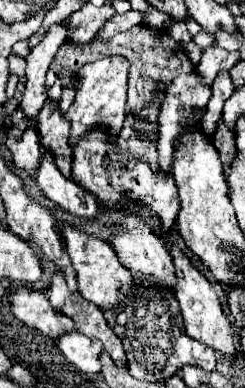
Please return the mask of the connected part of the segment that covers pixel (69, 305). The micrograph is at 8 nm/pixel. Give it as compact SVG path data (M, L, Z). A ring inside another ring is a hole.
M58 271L54 273L46 295L54 309L66 313L74 321L76 331L88 337L98 337L104 343L106 353L114 359L114 363L120 367L126 365L122 341L112 331L112 327L106 323L102 309L98 309L98 305L90 305L90 301L84 301L80 293L72 293L66 285L64 273L58 273Z

